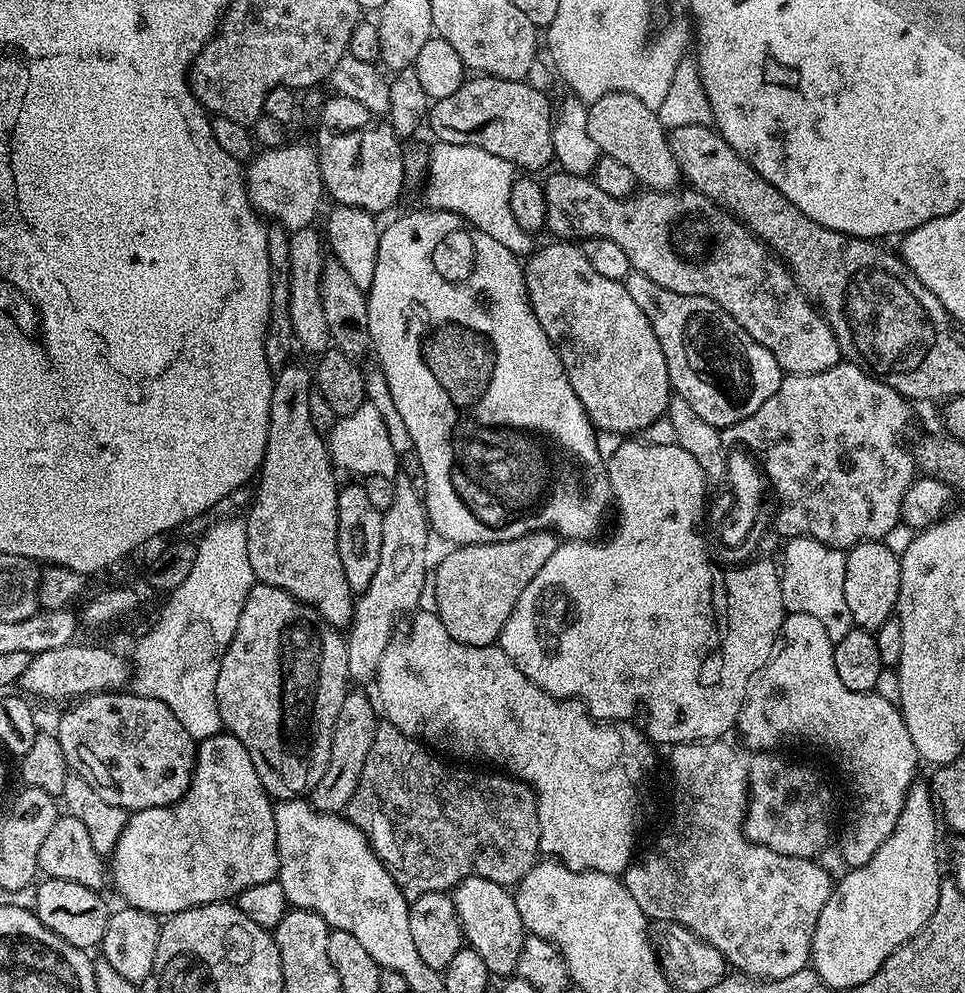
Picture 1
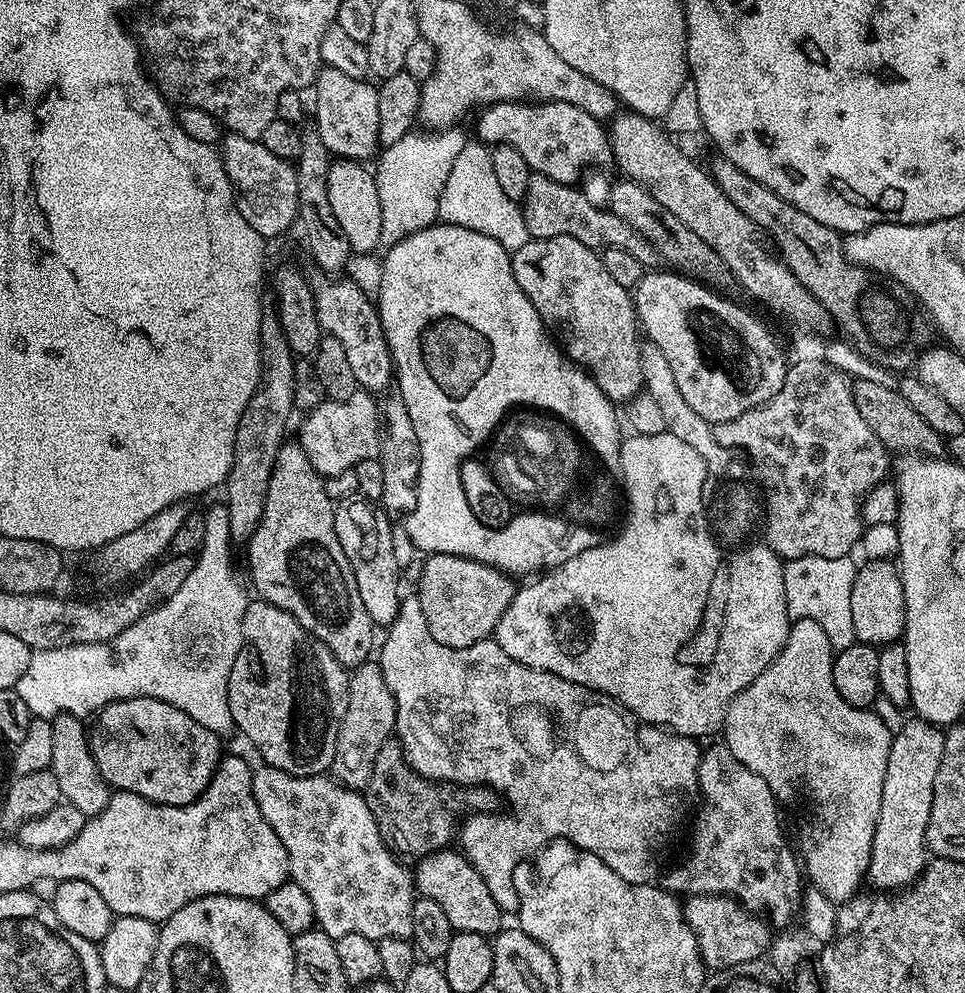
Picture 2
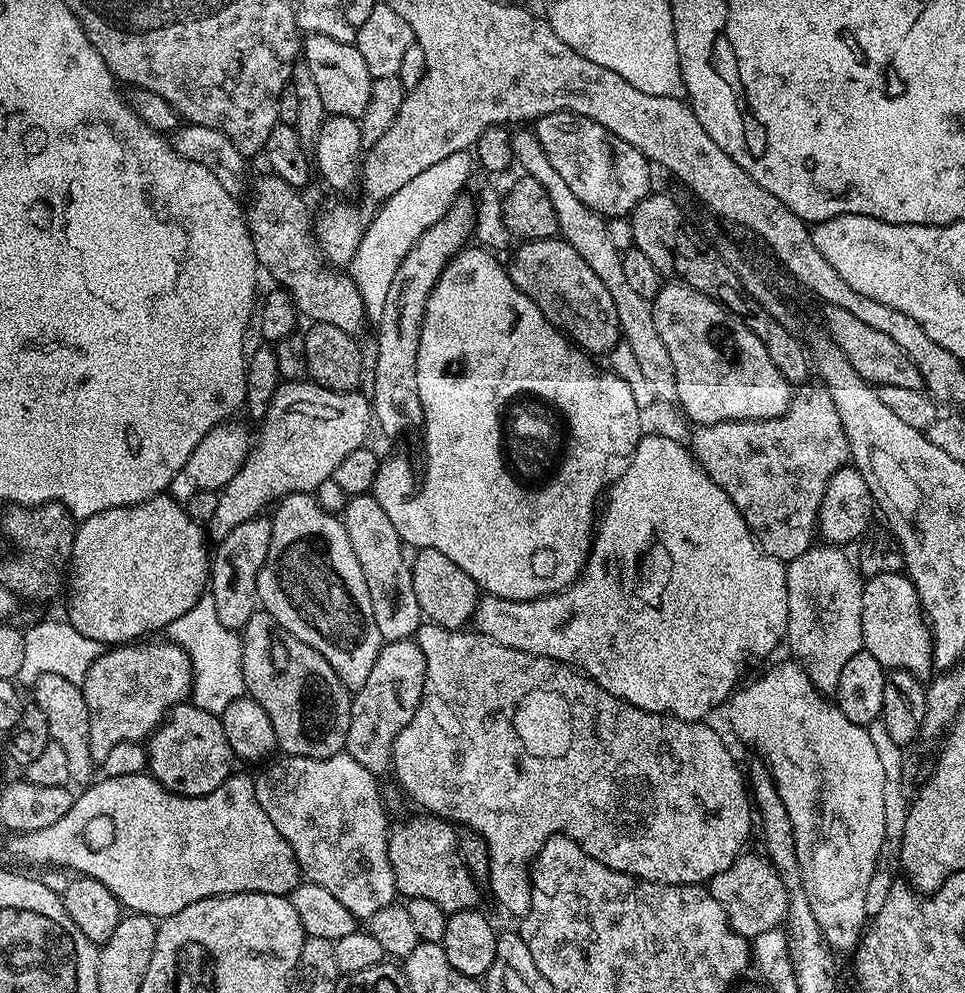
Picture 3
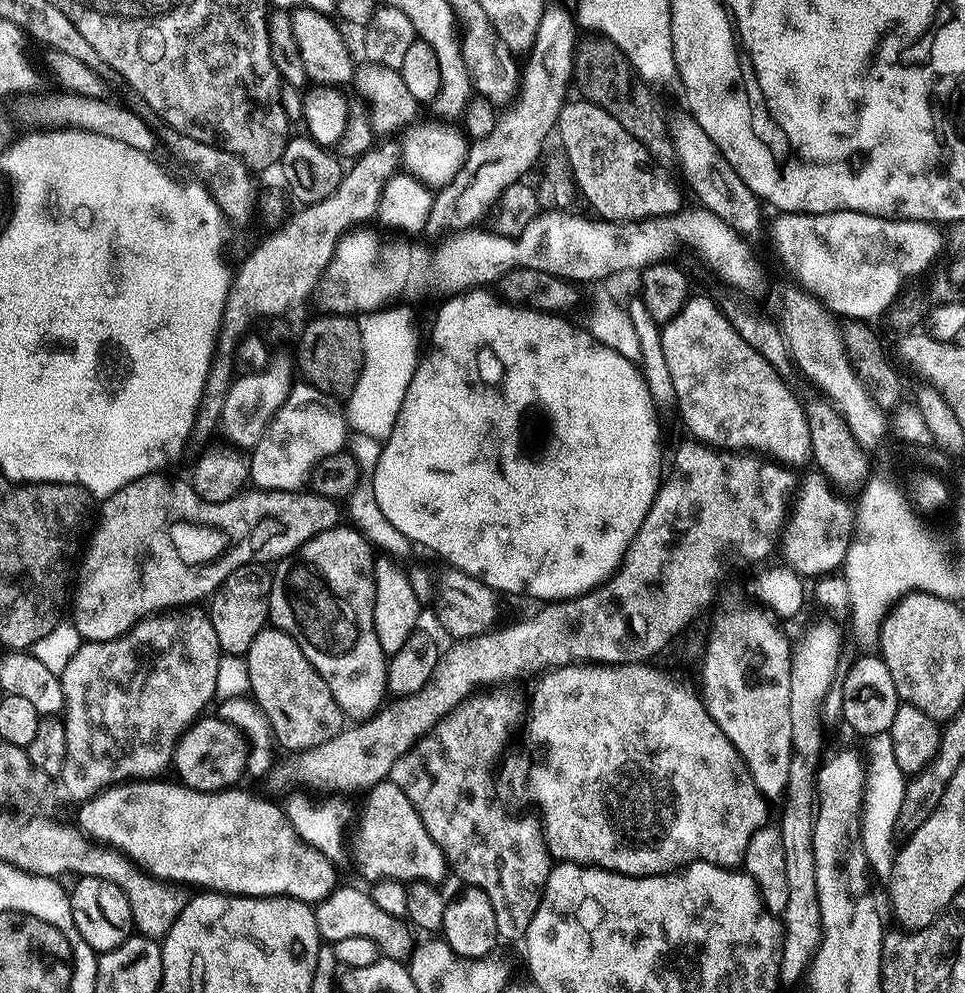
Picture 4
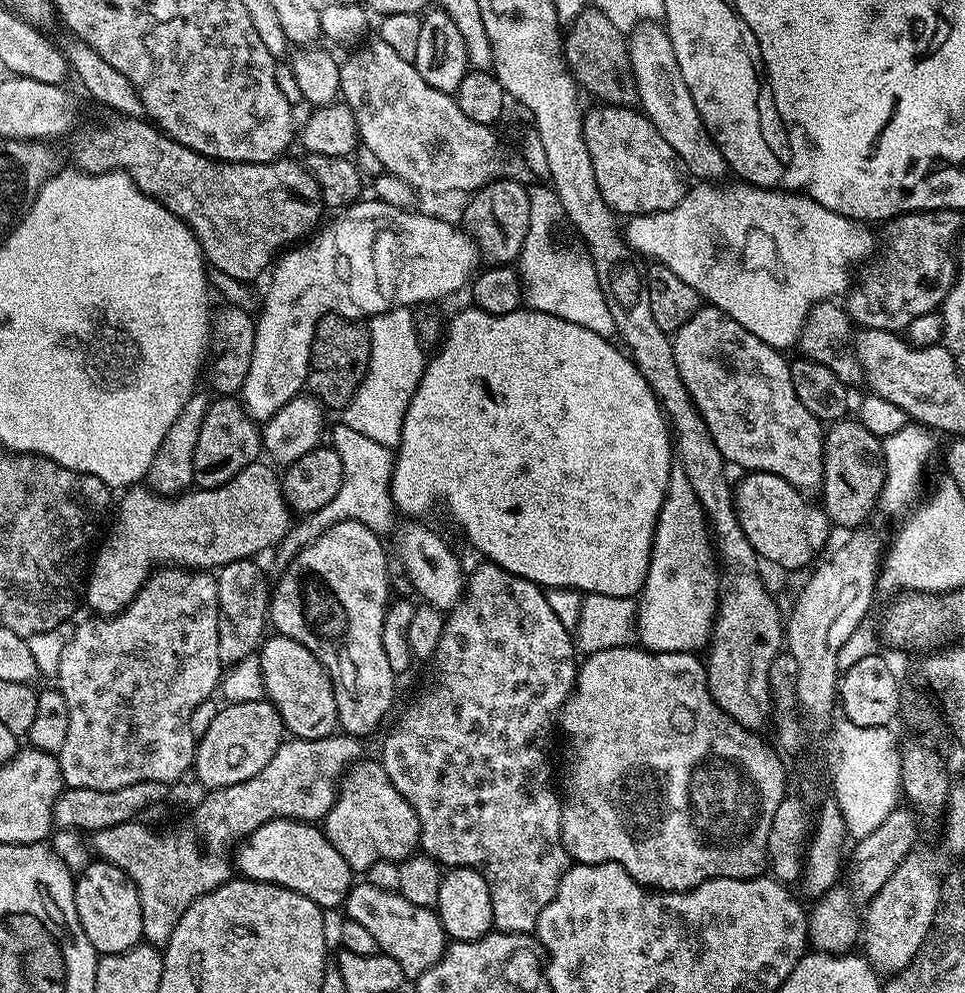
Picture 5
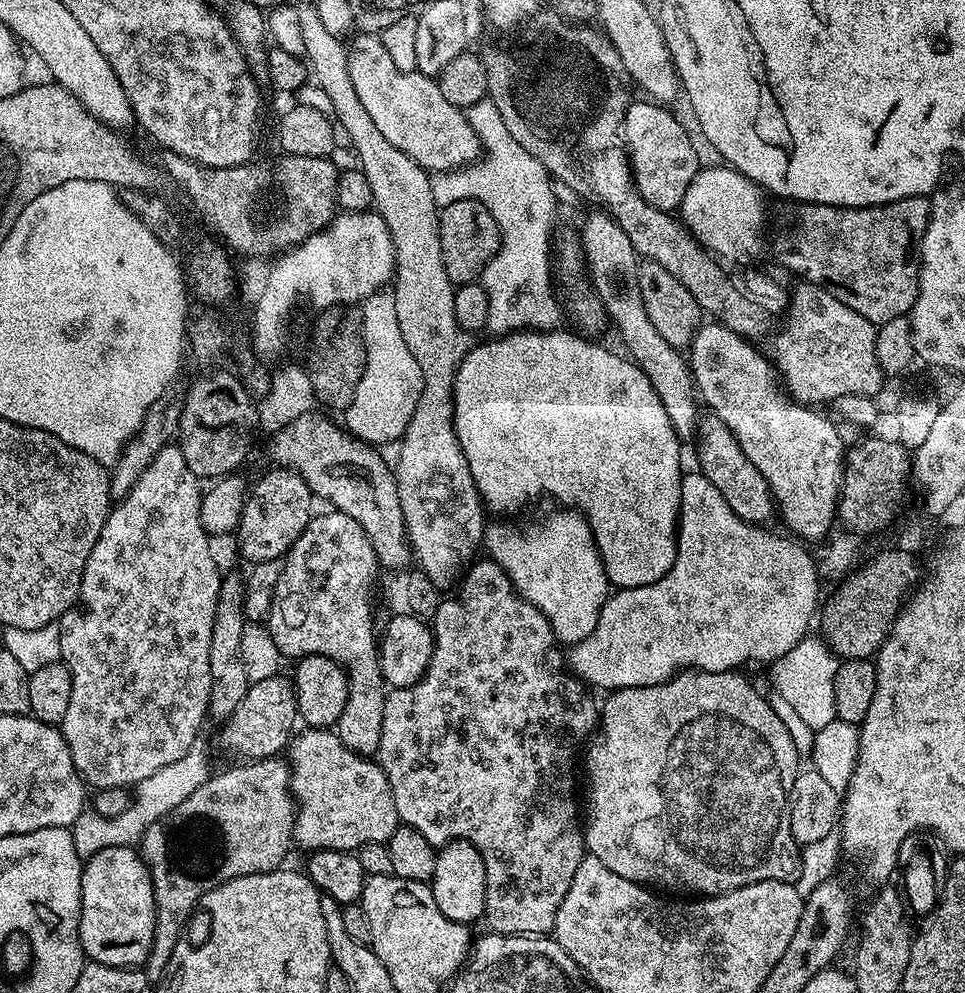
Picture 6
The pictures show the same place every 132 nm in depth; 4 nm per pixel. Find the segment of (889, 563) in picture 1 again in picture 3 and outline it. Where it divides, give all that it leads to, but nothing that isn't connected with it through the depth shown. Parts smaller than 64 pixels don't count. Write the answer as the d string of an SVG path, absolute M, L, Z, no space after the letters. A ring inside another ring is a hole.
M903 571L878 572L875 576L867 577L862 594L862 638L863 651L874 654L885 670L905 668L910 674L921 678L927 677L928 671L933 671L932 630L928 626L916 588Z

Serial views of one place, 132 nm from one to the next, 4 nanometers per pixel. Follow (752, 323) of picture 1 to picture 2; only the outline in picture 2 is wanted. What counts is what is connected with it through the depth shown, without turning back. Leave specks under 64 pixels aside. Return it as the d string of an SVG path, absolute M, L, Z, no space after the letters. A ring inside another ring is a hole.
M533 172L528 193L524 195L522 201L522 207L526 218L526 230L533 240L569 236L578 238L578 242L582 242L582 246L593 250L621 248L630 250L630 254L634 254L634 258L638 258L638 262L642 262L646 266L657 263L656 251L652 249L649 240L642 238L630 226L626 226L626 222L622 222L622 218L618 218L618 214L614 214L607 207L591 203L579 187L554 182L554 178L546 178L542 174Z

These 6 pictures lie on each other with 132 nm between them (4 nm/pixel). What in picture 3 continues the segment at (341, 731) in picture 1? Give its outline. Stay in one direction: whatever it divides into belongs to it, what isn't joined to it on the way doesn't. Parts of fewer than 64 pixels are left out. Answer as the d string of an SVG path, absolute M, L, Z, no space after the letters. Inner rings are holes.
M415 639L390 640L381 647L378 662L366 682L355 689L350 710L350 730L346 730L344 752L377 778L392 767L392 747L398 734L418 710L426 680L426 658Z

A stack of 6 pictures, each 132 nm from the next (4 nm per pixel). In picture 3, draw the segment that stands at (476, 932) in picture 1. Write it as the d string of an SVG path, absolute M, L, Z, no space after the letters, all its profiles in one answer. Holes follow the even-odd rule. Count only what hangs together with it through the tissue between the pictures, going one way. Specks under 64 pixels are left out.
M419 815L402 821L397 828L395 825L388 834L388 857L394 870L397 893L408 900L427 898L445 914L476 908L480 900L480 892L476 889L478 882L460 853L457 829L438 816Z

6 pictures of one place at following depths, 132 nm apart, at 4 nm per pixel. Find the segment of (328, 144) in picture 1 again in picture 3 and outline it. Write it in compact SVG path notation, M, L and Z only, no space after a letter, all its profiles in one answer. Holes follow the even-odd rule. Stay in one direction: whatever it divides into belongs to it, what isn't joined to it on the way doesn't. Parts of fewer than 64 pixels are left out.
M322 34L305 35L302 40L302 63L310 66L310 75L318 85L322 106L328 116L359 118L367 110L373 79L355 44L334 42L334 38L326 38Z

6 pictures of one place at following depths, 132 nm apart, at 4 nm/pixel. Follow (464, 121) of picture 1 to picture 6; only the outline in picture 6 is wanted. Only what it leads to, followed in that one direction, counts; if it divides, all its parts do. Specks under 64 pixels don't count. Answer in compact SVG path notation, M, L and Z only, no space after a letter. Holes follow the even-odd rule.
M640 98L628 105L624 119L624 143L628 146L628 158L632 161L632 179L636 181L636 191L654 206L663 212L675 213L680 207L682 198L686 198L686 190L690 182L696 177L696 148L688 137L688 132L671 116L667 107L647 99Z

